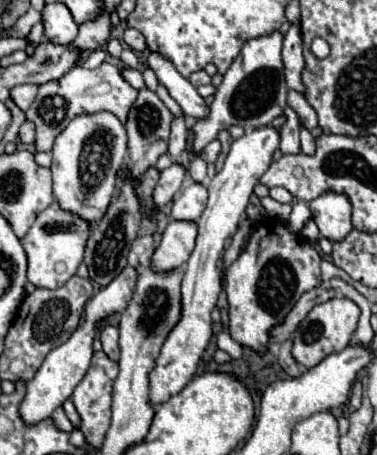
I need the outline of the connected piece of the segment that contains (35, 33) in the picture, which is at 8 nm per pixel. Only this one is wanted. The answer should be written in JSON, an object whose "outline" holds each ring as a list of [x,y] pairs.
{"outline":[[[42,22],[37,23],[31,29],[30,35],[28,35],[28,46],[25,49],[28,56],[33,55],[37,45],[44,39],[44,27]]]}

